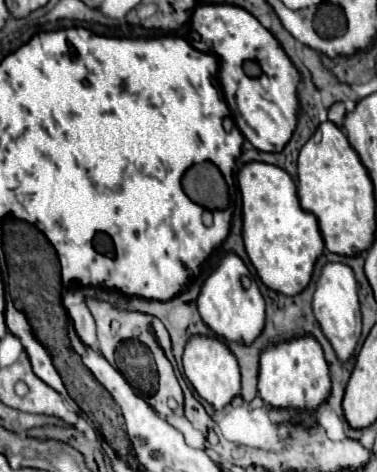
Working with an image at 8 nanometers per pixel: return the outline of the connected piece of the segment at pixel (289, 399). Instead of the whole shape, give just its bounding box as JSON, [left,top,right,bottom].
[259,336,331,410]

